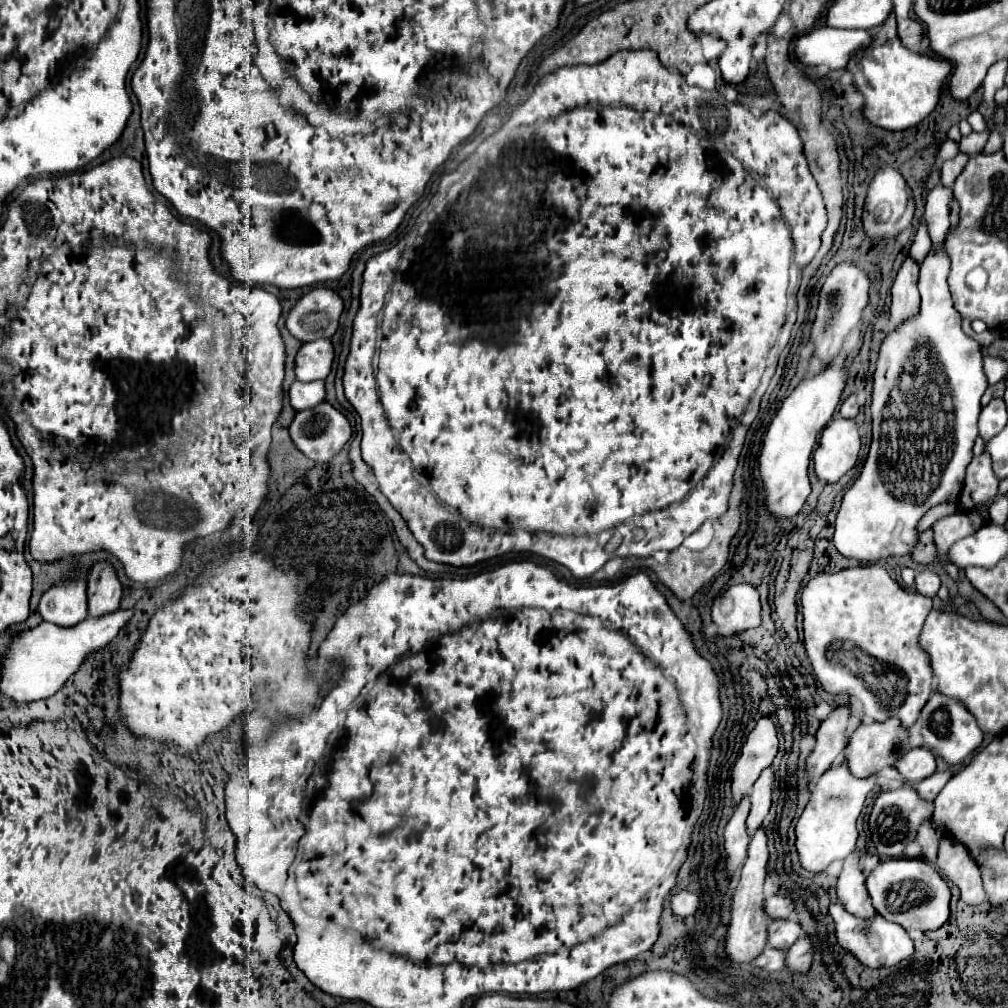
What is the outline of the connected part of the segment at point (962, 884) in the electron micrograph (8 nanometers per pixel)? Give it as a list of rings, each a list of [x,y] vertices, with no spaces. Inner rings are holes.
[[[949,836],[941,840],[939,854],[937,854],[937,868],[945,878],[949,878],[959,886],[961,900],[965,904],[985,902],[987,896],[981,884],[979,866],[975,864],[975,860],[969,856],[967,848],[961,842]]]

